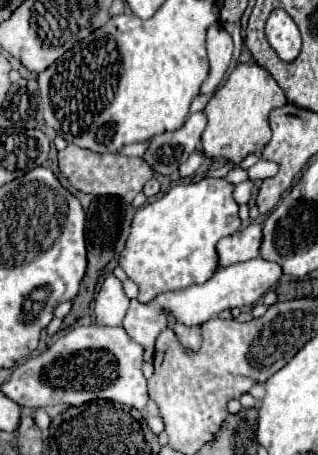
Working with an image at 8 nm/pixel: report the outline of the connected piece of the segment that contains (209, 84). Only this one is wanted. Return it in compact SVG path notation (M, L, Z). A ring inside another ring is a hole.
M212 23L208 27L208 35L206 35L206 49L208 49L208 59L210 59L210 73L208 79L202 85L202 93L212 93L218 83L222 81L230 59L232 59L232 37L230 33L226 33L226 29L222 29L222 25Z

